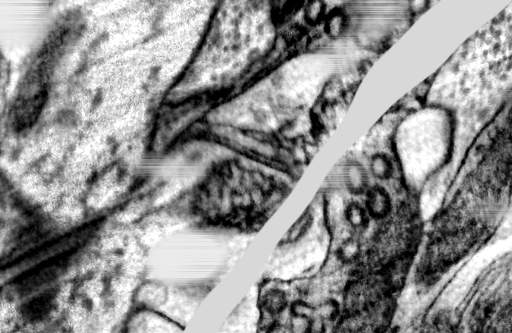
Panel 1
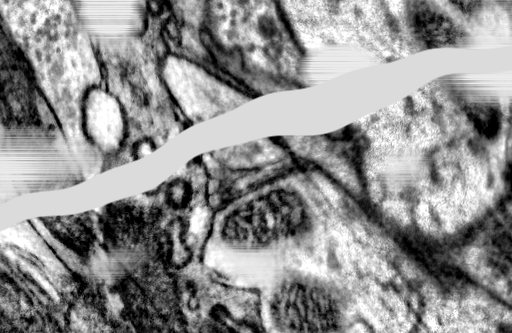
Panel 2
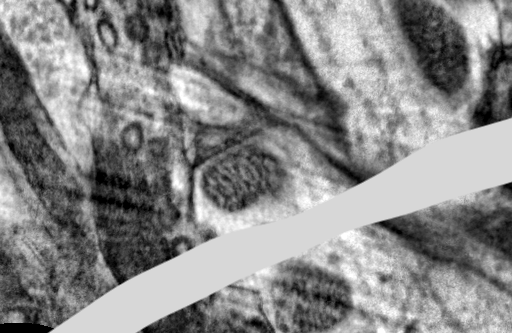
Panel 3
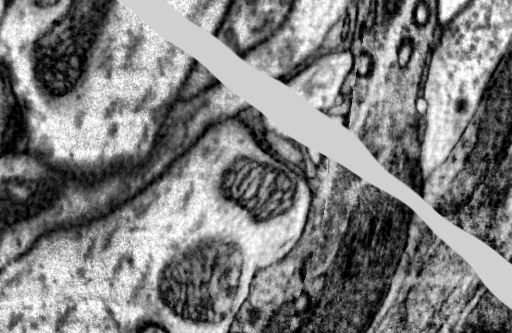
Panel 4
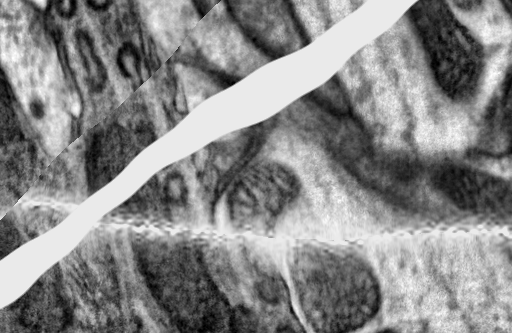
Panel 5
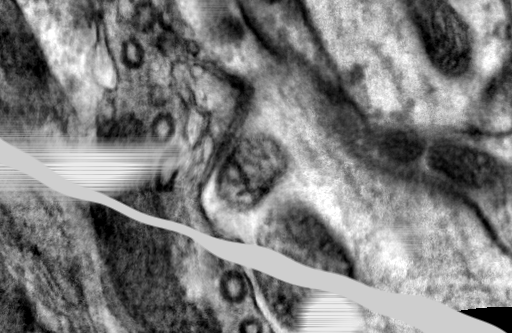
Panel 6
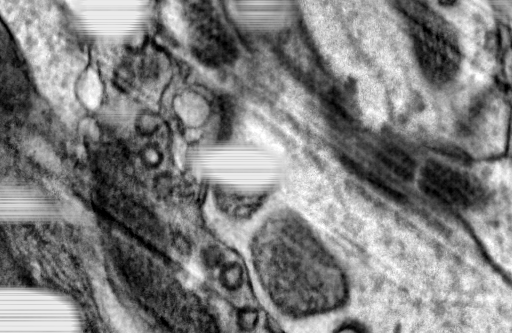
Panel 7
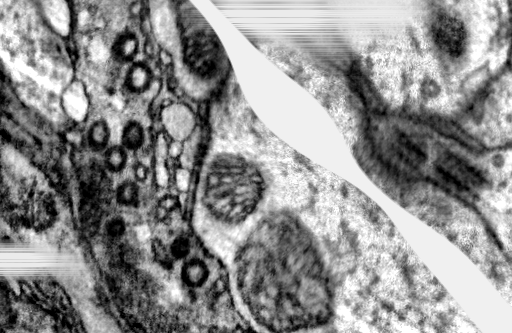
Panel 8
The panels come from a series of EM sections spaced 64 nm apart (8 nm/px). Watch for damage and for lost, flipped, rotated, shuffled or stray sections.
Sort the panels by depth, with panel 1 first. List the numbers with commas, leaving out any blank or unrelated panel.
1, 2, 3, 4, 5, 6, 7, 8

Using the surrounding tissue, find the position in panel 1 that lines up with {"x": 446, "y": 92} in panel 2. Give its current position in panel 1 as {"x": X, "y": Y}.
{"x": 67, "y": 73}

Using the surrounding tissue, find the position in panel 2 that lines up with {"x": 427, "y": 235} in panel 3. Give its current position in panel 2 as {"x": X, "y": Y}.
{"x": 424, "y": 239}

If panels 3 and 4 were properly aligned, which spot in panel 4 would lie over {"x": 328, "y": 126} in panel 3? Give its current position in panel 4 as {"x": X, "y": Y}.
{"x": 173, "y": 134}

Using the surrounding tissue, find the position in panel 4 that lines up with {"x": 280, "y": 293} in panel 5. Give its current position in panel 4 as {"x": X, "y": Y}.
{"x": 258, "y": 281}

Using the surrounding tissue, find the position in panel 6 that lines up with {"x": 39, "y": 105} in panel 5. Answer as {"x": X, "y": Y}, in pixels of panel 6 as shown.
{"x": 74, "y": 81}

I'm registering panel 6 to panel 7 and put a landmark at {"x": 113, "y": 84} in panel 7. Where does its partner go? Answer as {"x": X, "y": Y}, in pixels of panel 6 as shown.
{"x": 122, "y": 60}

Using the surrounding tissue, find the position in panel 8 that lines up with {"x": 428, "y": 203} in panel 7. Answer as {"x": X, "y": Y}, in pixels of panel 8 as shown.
{"x": 438, "y": 193}

